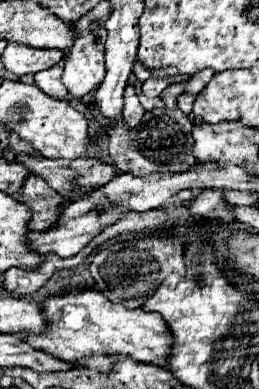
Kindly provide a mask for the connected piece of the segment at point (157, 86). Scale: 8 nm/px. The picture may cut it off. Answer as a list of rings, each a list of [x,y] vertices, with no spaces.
[[[172,76],[172,78],[148,78],[144,84],[142,84],[142,94],[144,96],[160,96],[160,92],[172,84],[172,82],[184,82],[188,80],[190,76]]]

